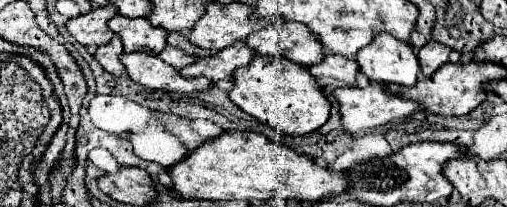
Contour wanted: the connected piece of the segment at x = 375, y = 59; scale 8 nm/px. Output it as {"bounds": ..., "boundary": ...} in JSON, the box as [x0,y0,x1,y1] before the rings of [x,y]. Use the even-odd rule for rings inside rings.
{"bounds":[356,32,420,86],"boundary":[[[386,32],[374,36],[374,40],[358,52],[356,62],[368,80],[380,84],[414,86],[420,72],[412,46]]]}

